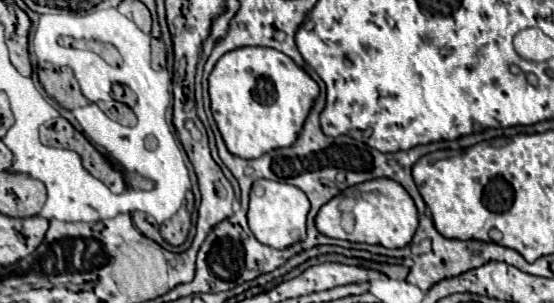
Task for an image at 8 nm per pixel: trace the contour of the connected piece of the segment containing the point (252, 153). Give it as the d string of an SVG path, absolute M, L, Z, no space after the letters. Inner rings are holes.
M240 48L224 54L208 84L212 114L228 150L246 160L292 146L308 118L308 108L320 94L318 84L292 58L274 48Z

